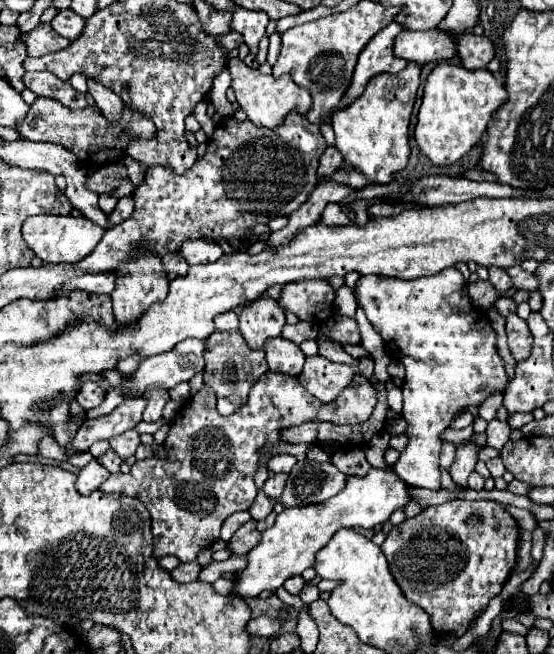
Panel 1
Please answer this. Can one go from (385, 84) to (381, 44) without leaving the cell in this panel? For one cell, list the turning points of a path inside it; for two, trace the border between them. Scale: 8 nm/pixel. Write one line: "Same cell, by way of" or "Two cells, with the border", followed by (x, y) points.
Two cells, with the border (336, 113), (347, 108), (355, 100), (358, 100), (363, 95), (367, 84), (375, 76), (386, 73), (398, 74), (407, 67), (408, 63)

